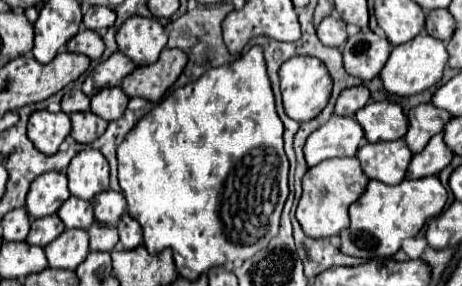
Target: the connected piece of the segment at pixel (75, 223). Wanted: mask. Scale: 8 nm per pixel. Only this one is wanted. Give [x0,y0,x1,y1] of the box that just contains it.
[58,196,94,228]

